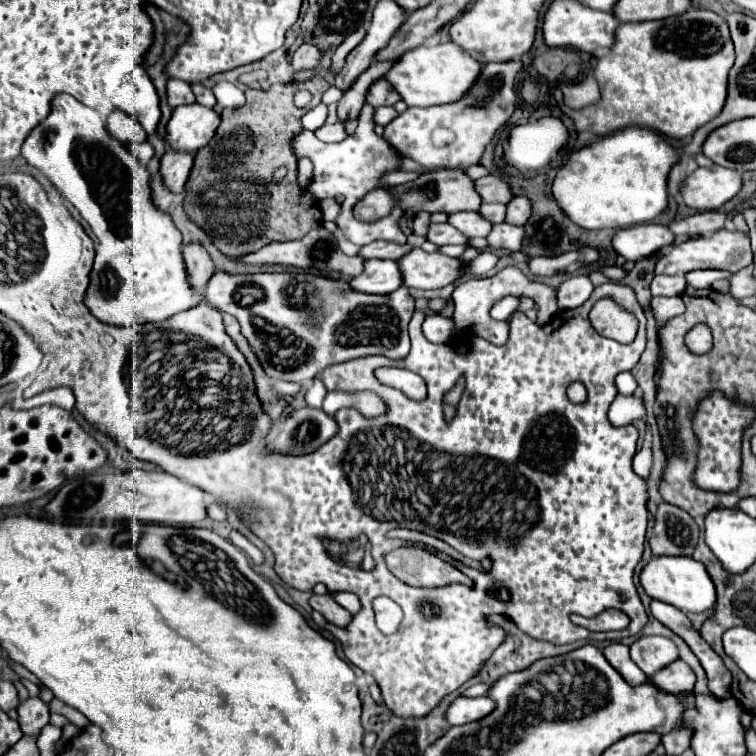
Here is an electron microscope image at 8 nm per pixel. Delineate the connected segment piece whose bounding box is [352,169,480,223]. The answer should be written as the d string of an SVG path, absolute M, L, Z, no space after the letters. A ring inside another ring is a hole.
M432 171L422 173L414 181L394 185L394 187L378 187L376 191L368 191L352 209L354 217L362 223L374 223L392 213L394 207L400 207L404 213L456 213L456 211L478 211L480 195L474 191L474 181L466 177L462 171Z

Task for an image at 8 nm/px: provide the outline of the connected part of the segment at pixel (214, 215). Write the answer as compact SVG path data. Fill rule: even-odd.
M312 77L302 83L286 83L272 85L270 89L246 89L246 105L232 111L222 111L222 121L212 137L212 141L202 147L194 157L194 167L186 181L186 199L184 211L188 217L206 231L208 237L214 233L214 245L228 257L240 257L252 251L258 251L270 241L294 241L302 239L308 231L318 229L322 225L322 213L318 203L298 187L296 183L296 159L290 149L290 139L296 135L300 127L300 115L320 103L322 93L328 89L328 81L322 77ZM306 89L312 93L312 101L306 107L294 105L296 91ZM278 167L286 167L288 173L280 183L272 181L272 171Z

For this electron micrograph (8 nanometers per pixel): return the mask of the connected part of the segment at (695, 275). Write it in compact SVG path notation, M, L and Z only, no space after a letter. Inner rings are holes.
M698 269L698 271L688 271L686 275L686 283L694 289L704 289L710 287L716 279L724 279L730 277L728 271L720 271L720 269Z

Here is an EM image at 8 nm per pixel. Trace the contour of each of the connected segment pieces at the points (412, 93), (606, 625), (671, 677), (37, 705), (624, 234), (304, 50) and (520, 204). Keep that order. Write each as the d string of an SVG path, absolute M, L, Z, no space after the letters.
M444 43L438 47L418 47L414 51L404 53L392 69L384 75L384 79L398 91L402 101L410 107L428 107L448 103L464 95L472 79L480 73L480 63L476 63L470 55L464 55L454 43Z
M618 609L602 611L600 615L596 615L592 619L582 617L582 615L572 615L570 619L572 619L572 623L576 623L580 627L586 627L590 631L616 631L616 629L626 629L630 625L626 613L618 611Z
M676 659L674 663L660 669L652 677L652 681L668 693L680 693L680 691L688 691L688 689L694 687L696 675L692 673L692 669L682 659Z
M30 697L24 703L18 705L18 715L20 715L20 729L26 735L38 735L44 725L50 721L50 711L48 705L40 697Z
M634 225L628 229L616 231L612 239L612 247L618 255L628 261L638 261L658 253L662 247L674 241L674 233L666 225Z
M304 43L296 49L292 57L292 67L296 71L314 71L320 65L322 57L324 57L324 49Z
M514 197L508 205L506 205L506 223L512 225L524 225L530 217L530 201L526 197Z

